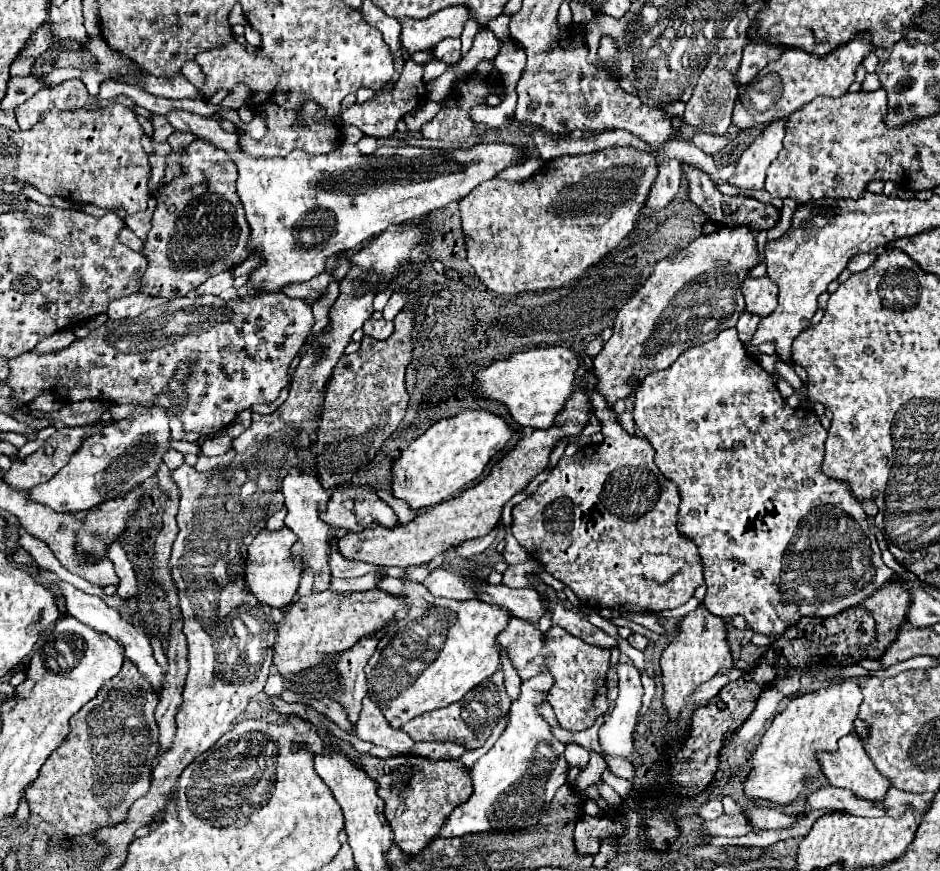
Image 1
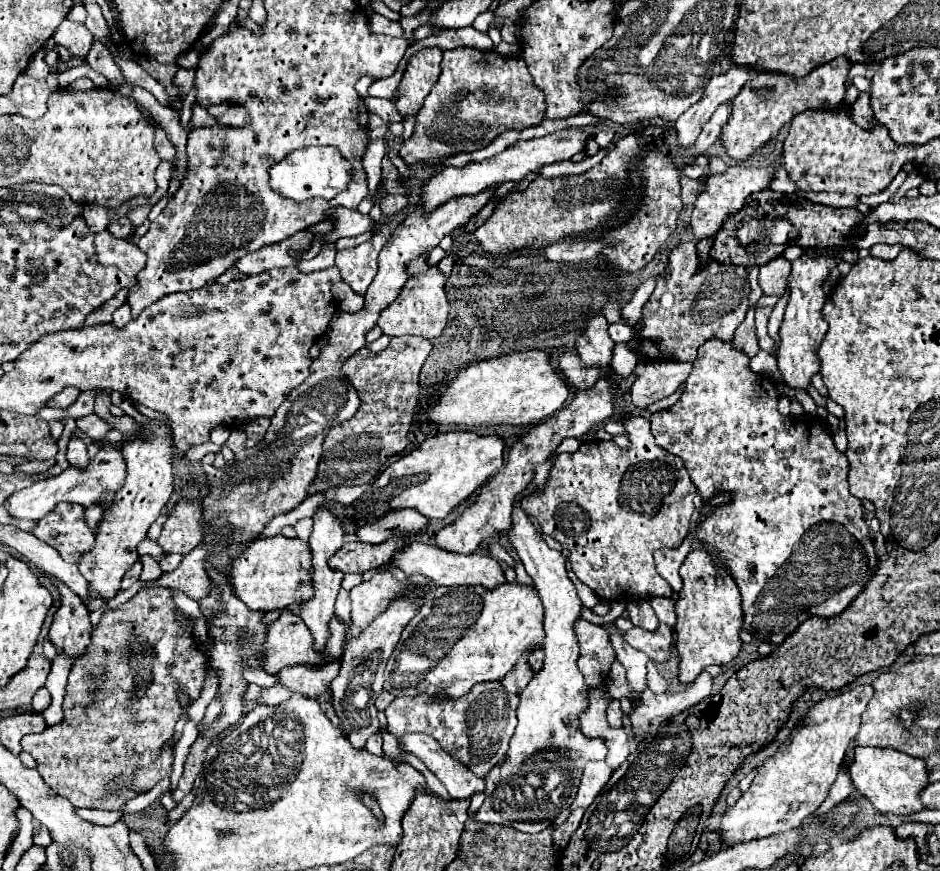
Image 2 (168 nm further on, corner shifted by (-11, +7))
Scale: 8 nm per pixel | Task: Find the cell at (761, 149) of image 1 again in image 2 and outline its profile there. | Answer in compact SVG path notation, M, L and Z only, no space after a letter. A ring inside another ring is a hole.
M736 165L736 167L728 167L728 171L722 173L722 175L712 175L708 179L706 191L698 195L694 209L692 209L690 225L692 225L694 239L700 241L700 239L706 239L706 237L714 237L722 229L724 221L730 219L732 215L736 215L744 207L748 195L768 189L768 183L770 183L774 171L776 171L776 167L758 167L756 169L756 167Z

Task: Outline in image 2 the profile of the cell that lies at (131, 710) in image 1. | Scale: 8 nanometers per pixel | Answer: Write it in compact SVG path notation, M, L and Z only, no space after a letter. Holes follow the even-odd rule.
M150 583L148 587L140 589L128 603L124 603L122 607L118 607L116 611L108 611L100 625L96 627L94 631L94 637L90 641L90 645L86 647L84 655L80 655L78 661L74 663L72 671L70 671L70 677L68 677L68 687L66 687L66 697L64 697L64 721L58 723L58 725L50 725L46 731L38 733L38 735L26 735L22 739L22 747L36 759L38 763L38 771L42 775L42 779L54 789L58 791L62 797L66 797L74 807L88 807L88 809L106 809L106 811L116 811L120 809L128 799L124 799L124 795L108 795L108 783L112 779L118 779L120 775L132 775L132 771L136 767L146 767L148 763L152 763L164 743L174 735L174 725L176 721L182 717L182 705L178 701L178 689L182 689L186 695L188 695L193 702L200 696L202 687L204 687L204 679L206 679L206 671L208 671L208 657L206 657L206 651L200 647L200 643L196 641L194 637L194 617L182 613L178 609L178 605L174 603L174 597L170 593L168 587L160 587L154 583ZM176 615L184 615L188 619L188 625L180 625L176 621Z

